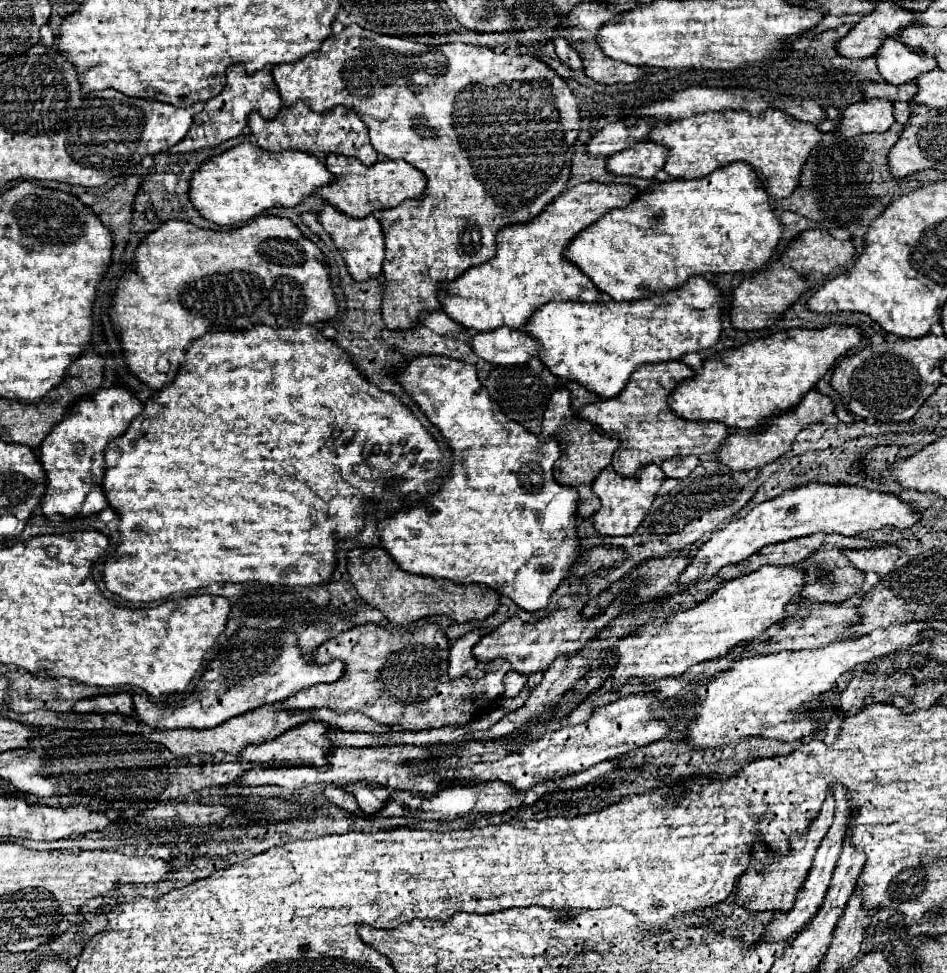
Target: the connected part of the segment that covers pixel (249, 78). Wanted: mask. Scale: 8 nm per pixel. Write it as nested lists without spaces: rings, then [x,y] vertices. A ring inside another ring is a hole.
[[[234,65],[226,71],[228,81],[224,85],[224,91],[220,95],[216,95],[214,99],[206,101],[204,109],[194,117],[194,123],[186,135],[186,139],[182,139],[182,143],[172,147],[172,153],[188,153],[188,151],[196,151],[196,149],[204,149],[204,147],[216,147],[232,137],[238,137],[240,131],[246,127],[248,123],[248,115],[252,111],[258,111],[266,121],[272,121],[278,111],[282,109],[282,101],[278,95],[278,89],[274,85],[274,79],[270,75],[268,69],[256,71],[254,75],[248,75],[244,71],[244,67]]]

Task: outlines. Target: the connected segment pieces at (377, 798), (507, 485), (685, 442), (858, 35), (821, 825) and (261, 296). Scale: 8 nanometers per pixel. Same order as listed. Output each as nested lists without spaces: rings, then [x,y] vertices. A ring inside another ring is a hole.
[[[360,781],[356,785],[346,785],[344,789],[354,793],[356,803],[366,817],[374,817],[374,813],[378,813],[384,807],[384,803],[388,803],[388,797],[390,797],[390,789],[382,789],[366,781]]]
[[[430,355],[414,359],[400,375],[402,387],[420,405],[426,417],[442,431],[454,451],[454,467],[450,479],[426,503],[416,505],[378,525],[384,549],[408,573],[432,579],[448,579],[454,583],[482,583],[510,597],[518,607],[538,613],[570,575],[570,569],[582,559],[580,537],[576,533],[578,493],[554,481],[552,467],[560,457],[560,443],[556,437],[538,437],[520,423],[506,419],[500,405],[490,399],[486,387],[470,363]]]
[[[668,361],[660,365],[644,365],[632,373],[624,391],[612,399],[600,399],[584,409],[580,409],[580,417],[590,421],[596,431],[620,439],[620,447],[614,453],[612,467],[620,475],[636,475],[642,467],[650,463],[658,463],[672,457],[688,457],[688,455],[712,455],[718,453],[724,439],[730,435],[730,429],[722,423],[698,423],[686,421],[678,417],[670,405],[668,397],[682,383],[682,379],[690,379],[694,371],[684,361]]]
[[[876,3],[876,9],[862,17],[846,37],[838,41],[838,53],[852,59],[874,57],[884,39],[896,37],[904,27],[916,23],[916,15],[894,3]]]
[[[832,789],[826,793],[826,801],[818,813],[818,817],[814,817],[808,825],[808,829],[804,833],[792,835],[788,839],[790,849],[786,853],[776,853],[770,847],[766,847],[766,843],[756,841],[754,843],[754,851],[750,853],[750,863],[762,863],[764,869],[762,871],[754,871],[754,867],[750,867],[750,871],[746,871],[740,879],[738,879],[738,889],[736,889],[736,901],[738,905],[750,909],[750,911],[788,911],[792,909],[794,901],[796,901],[796,891],[800,889],[802,881],[806,879],[810,867],[812,867],[812,859],[816,849],[820,847],[824,835],[828,833],[830,825],[832,825],[832,817],[834,817],[834,793]]]
[[[262,215],[248,225],[224,231],[200,229],[186,221],[162,223],[154,235],[146,235],[144,243],[138,245],[134,263],[136,275],[124,277],[118,285],[112,305],[112,323],[122,339],[128,369],[154,389],[170,385],[186,359],[188,345],[208,331],[240,331],[256,325],[294,329],[300,325],[324,323],[338,313],[324,253],[284,217]],[[162,357],[168,361],[166,373],[160,373],[156,367]]]

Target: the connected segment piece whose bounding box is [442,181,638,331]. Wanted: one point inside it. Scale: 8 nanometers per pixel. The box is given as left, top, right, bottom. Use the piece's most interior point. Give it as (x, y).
(529, 271)

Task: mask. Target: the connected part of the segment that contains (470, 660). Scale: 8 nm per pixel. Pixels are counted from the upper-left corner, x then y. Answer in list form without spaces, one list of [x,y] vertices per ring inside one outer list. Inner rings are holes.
[[[472,631],[466,633],[464,637],[460,637],[452,649],[450,649],[450,657],[448,657],[448,675],[452,679],[460,679],[464,677],[468,671],[472,671],[476,667],[476,659],[472,655],[472,647],[478,643],[482,631]]]

